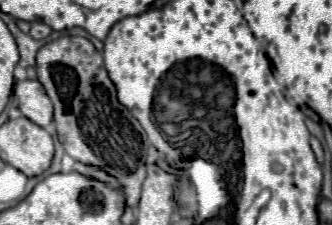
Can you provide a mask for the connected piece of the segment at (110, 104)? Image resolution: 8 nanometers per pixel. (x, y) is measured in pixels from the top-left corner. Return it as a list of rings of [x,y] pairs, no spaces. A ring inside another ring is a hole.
[[[60,36],[58,40],[52,40],[38,50],[36,74],[38,74],[38,82],[44,86],[46,94],[54,104],[54,124],[56,124],[58,140],[64,146],[66,154],[78,162],[96,166],[106,174],[114,176],[122,186],[122,194],[126,196],[126,206],[136,208],[140,200],[140,186],[146,178],[146,162],[144,156],[140,154],[146,154],[150,142],[146,138],[144,128],[138,124],[132,112],[122,108],[122,104],[116,100],[116,88],[108,78],[108,72],[102,62],[102,54],[86,38]]]

